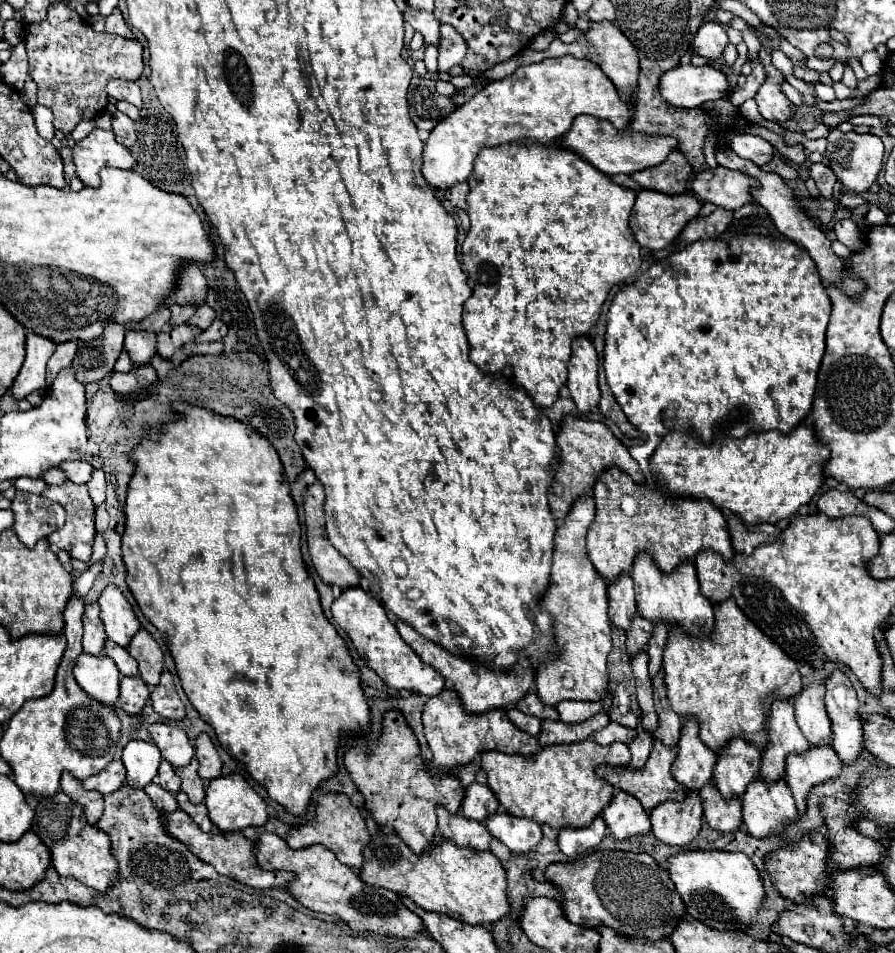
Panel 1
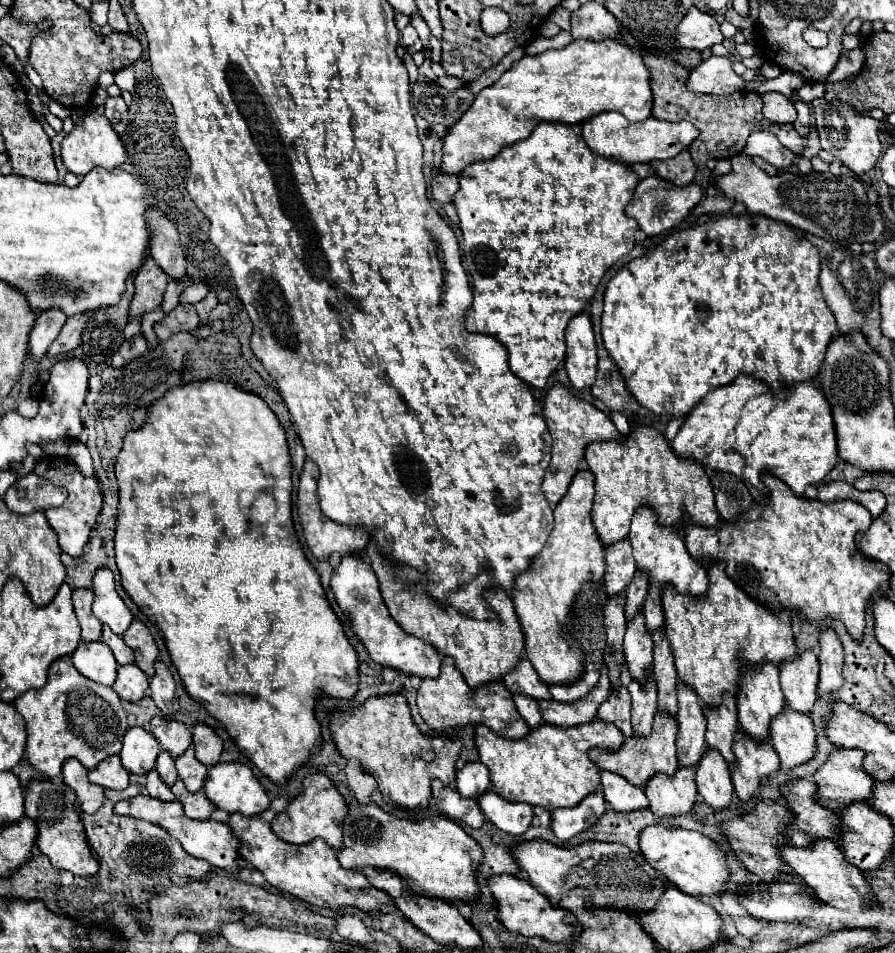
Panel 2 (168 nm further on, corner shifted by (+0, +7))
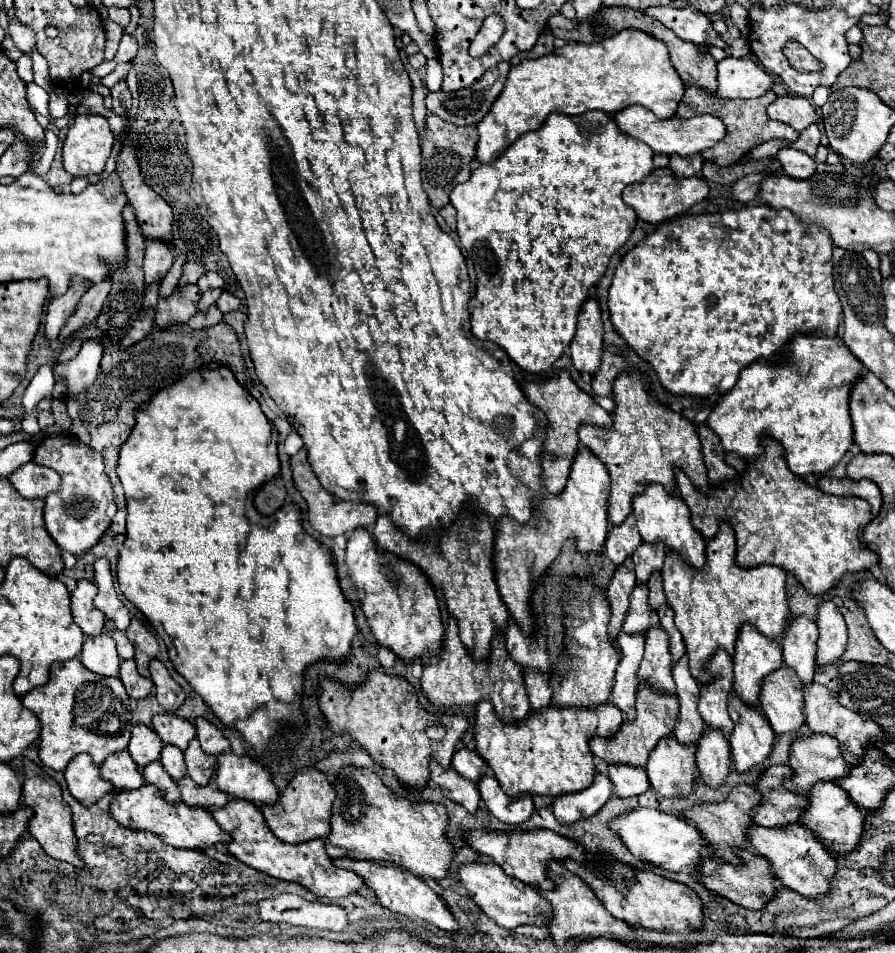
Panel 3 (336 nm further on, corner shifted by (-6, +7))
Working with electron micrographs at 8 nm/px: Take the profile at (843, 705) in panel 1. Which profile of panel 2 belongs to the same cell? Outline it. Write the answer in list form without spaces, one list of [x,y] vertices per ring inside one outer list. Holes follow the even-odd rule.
[[[826,628],[820,634],[820,682],[818,690],[820,694],[834,692],[842,686],[842,664],[844,664],[844,654],[842,654],[842,644],[840,638],[832,628]]]

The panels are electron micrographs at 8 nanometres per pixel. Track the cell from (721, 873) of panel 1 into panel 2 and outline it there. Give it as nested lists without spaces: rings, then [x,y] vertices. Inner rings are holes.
[[[650,826],[642,830],[638,844],[646,862],[654,870],[660,870],[668,878],[668,882],[676,884],[684,894],[690,894],[702,902],[708,902],[720,896],[724,882],[728,878],[726,856],[708,836],[702,836],[700,832],[694,832],[694,830]]]

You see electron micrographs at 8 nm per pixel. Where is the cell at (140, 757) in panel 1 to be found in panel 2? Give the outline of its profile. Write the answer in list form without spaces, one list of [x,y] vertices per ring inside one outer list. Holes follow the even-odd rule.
[[[130,728],[122,740],[122,764],[132,774],[146,774],[154,768],[158,758],[158,740],[144,728]]]

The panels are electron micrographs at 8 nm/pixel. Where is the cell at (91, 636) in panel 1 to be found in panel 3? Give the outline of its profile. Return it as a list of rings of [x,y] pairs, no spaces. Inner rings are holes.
[[[80,580],[72,592],[72,616],[74,622],[88,636],[100,636],[104,630],[104,614],[94,608],[94,596],[98,588],[90,580]]]

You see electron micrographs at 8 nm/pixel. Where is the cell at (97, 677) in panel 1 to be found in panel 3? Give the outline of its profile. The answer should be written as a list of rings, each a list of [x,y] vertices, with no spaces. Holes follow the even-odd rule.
[[[86,636],[84,648],[80,652],[80,662],[100,676],[118,676],[120,656],[116,652],[116,644],[110,636]]]

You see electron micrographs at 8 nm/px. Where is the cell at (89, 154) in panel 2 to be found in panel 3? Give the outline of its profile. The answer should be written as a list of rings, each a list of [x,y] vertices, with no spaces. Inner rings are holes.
[[[76,116],[64,140],[64,168],[72,176],[98,176],[112,152],[114,132],[104,116]]]

